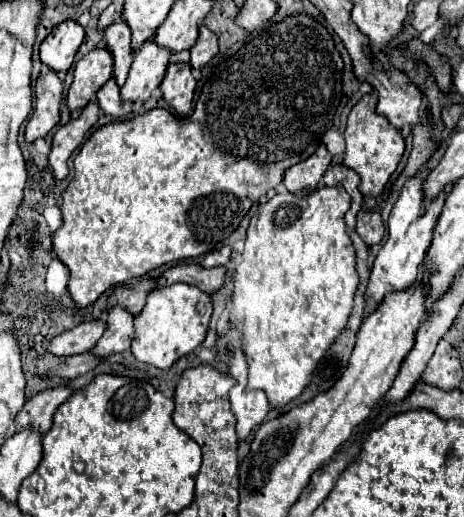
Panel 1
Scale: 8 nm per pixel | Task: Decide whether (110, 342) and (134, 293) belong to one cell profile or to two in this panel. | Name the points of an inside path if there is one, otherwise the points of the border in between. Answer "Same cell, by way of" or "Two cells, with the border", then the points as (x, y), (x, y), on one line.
Two cells, with the border (105, 314), (107, 314), (112, 308), (121, 306), (122, 308), (127, 309), (127, 311), (130, 314), (133, 314), (135, 317)

